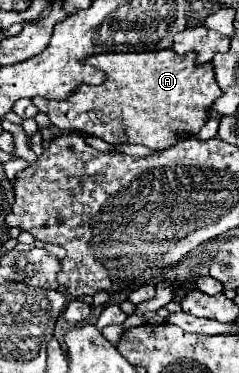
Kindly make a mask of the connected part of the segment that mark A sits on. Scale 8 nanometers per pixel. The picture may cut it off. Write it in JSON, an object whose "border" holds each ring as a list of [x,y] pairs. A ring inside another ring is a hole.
{"border":[[[159,50],[159,52],[123,52],[123,54],[95,54],[95,58],[87,58],[95,68],[105,72],[105,80],[99,86],[81,86],[71,98],[67,100],[45,100],[35,98],[33,104],[39,112],[45,112],[49,120],[63,132],[69,130],[85,130],[87,134],[101,136],[109,144],[143,144],[151,150],[165,150],[173,146],[179,138],[179,134],[197,134],[205,120],[211,116],[207,108],[211,102],[215,102],[221,94],[215,76],[213,66],[195,64],[195,54],[183,54],[179,56],[173,50]]]}

